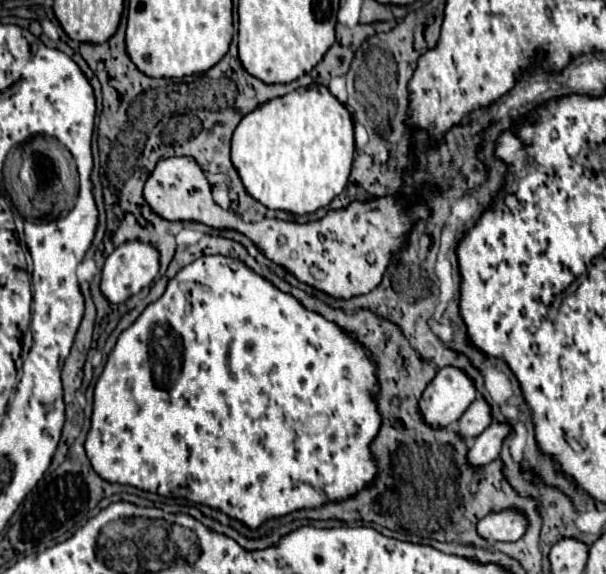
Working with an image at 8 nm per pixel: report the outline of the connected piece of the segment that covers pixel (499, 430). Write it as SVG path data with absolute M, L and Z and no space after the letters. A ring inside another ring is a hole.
M493 423L489 425L479 437L471 441L471 449L467 453L467 463L475 467L483 467L499 457L503 439L511 431L511 425L507 423Z

